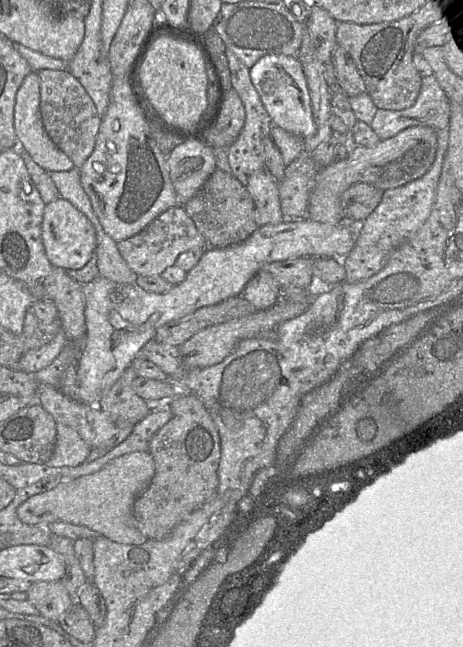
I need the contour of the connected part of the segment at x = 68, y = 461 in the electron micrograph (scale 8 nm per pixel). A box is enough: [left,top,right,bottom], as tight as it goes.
[47,424,91,467]

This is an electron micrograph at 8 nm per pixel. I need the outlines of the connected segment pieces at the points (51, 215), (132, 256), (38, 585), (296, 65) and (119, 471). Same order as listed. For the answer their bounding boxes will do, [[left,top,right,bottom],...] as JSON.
[[41,196,96,270],[116,206,210,276],[27,580,75,621],[250,55,315,139],[17,452,154,545]]

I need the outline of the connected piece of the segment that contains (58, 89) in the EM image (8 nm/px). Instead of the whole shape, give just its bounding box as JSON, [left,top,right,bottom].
[40,69,101,168]

